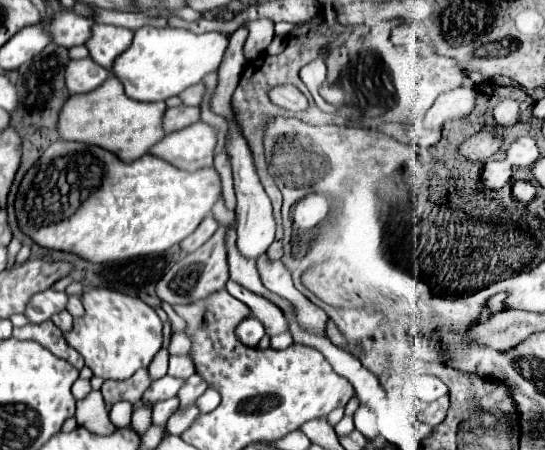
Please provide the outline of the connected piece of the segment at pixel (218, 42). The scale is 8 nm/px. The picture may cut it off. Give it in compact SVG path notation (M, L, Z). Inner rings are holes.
M143 26L135 32L131 50L115 60L113 74L123 82L129 98L135 98L139 102L167 100L181 94L189 86L201 84L207 74L217 72L227 46L229 38L219 32L195 34L185 28Z

